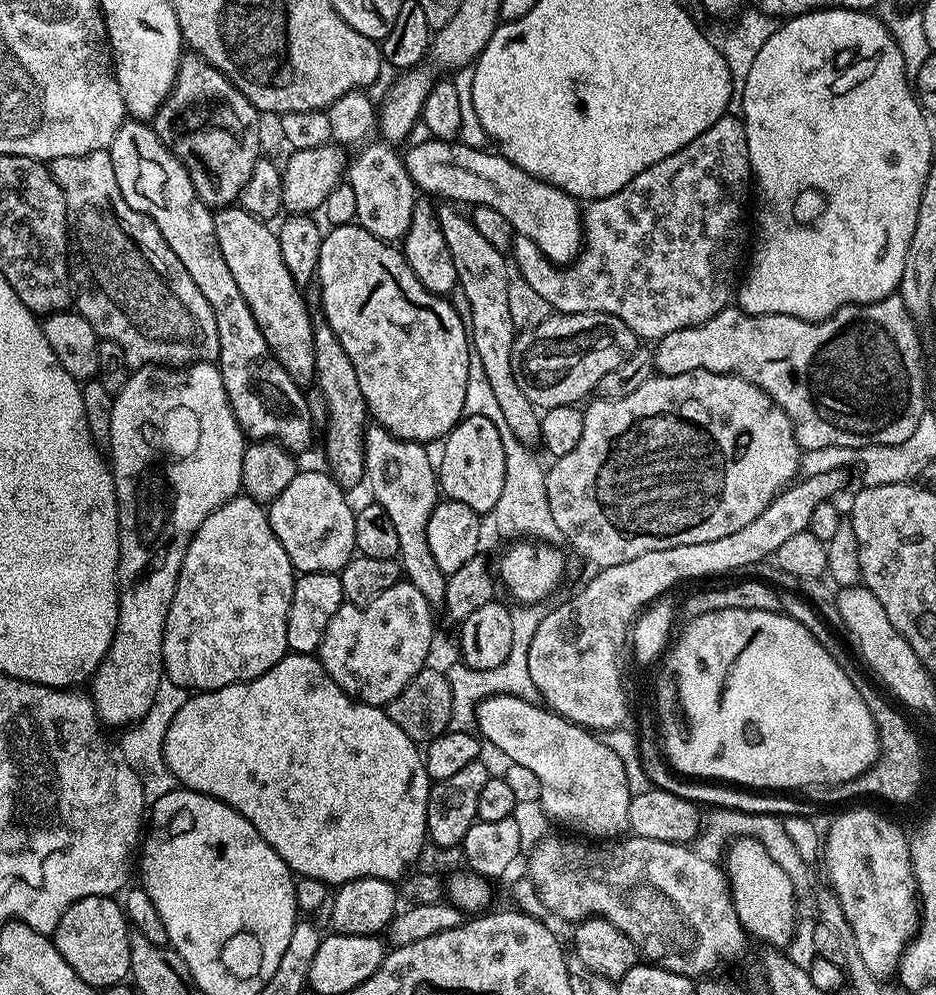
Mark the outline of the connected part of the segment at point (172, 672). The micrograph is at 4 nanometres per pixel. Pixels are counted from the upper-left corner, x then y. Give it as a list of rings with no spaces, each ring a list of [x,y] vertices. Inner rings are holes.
[[[241,494],[223,504],[218,510],[214,510],[214,514],[210,514],[206,518],[206,522],[202,522],[202,526],[198,526],[196,537],[193,538],[186,550],[186,558],[182,562],[182,570],[178,574],[174,598],[170,602],[170,610],[164,627],[164,670],[167,679],[173,680],[178,686],[189,690],[213,692],[216,688],[225,688],[231,684],[243,684],[245,680],[253,680],[266,674],[266,670],[273,668],[280,659],[289,655],[290,652],[286,638],[286,626],[288,625],[290,602],[294,594],[296,578],[297,573],[292,567],[286,550],[282,550],[282,542],[278,542],[278,538],[268,521],[265,505],[261,501],[253,500],[247,494]]]

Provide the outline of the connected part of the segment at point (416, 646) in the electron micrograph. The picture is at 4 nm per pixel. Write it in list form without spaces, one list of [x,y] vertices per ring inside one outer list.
[[[401,582],[382,590],[363,606],[345,602],[330,618],[318,649],[320,665],[343,692],[361,704],[387,706],[429,663],[433,605],[418,586]]]

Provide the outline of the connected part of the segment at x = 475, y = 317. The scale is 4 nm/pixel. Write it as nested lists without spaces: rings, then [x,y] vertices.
[[[444,202],[436,208],[436,217],[442,226],[442,238],[446,238],[446,246],[452,255],[454,270],[462,297],[470,302],[470,348],[475,356],[481,359],[485,367],[486,377],[490,380],[491,389],[498,398],[498,405],[510,430],[529,446],[540,444],[540,417],[535,404],[522,394],[522,386],[518,386],[514,366],[512,365],[512,347],[518,335],[514,318],[510,318],[508,300],[508,282],[510,264],[505,253],[498,251],[482,234],[478,234],[478,226],[467,215],[459,212],[459,207]]]

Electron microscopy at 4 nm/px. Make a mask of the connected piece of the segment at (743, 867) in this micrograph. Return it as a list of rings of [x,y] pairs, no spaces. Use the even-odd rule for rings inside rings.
[[[741,836],[739,838],[733,839],[731,841],[731,843],[729,843],[727,845],[727,848],[726,848],[726,861],[727,860],[728,860],[728,864],[726,863],[726,875],[728,877],[728,886],[732,890],[732,901],[734,902],[734,910],[738,914],[738,918],[740,919],[740,924],[742,925],[742,927],[744,927],[744,931],[748,933],[749,937],[752,937],[752,938],[755,938],[756,939],[756,936],[757,936],[757,938],[760,939],[761,942],[764,943],[764,944],[773,944],[773,946],[776,947],[776,948],[773,948],[773,949],[776,949],[776,950],[784,950],[784,947],[786,947],[787,944],[791,942],[792,935],[794,935],[795,932],[796,932],[796,899],[798,899],[798,893],[797,893],[797,890],[794,887],[794,885],[792,885],[792,883],[789,883],[789,882],[784,882],[784,881],[787,881],[787,879],[788,879],[788,875],[786,874],[786,870],[782,870],[782,866],[778,866],[778,862],[774,862],[774,858],[770,858],[770,854],[766,850],[766,846],[762,846],[762,842],[758,842],[754,838],[750,838],[749,836]],[[772,876],[777,876],[777,878],[780,879],[781,882],[784,882],[784,883],[782,883],[783,885],[780,888],[780,893],[776,893],[776,892],[768,893],[768,883],[771,882]]]

